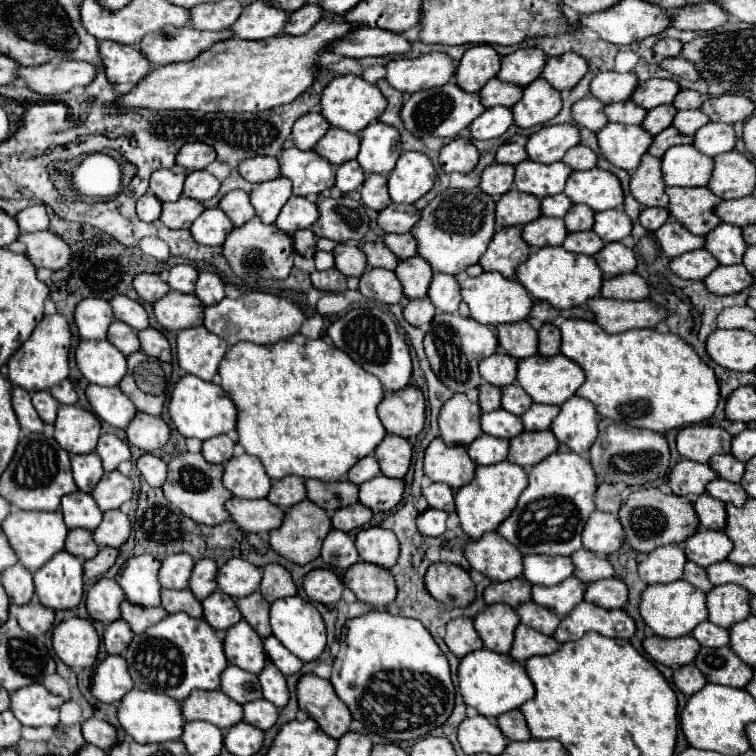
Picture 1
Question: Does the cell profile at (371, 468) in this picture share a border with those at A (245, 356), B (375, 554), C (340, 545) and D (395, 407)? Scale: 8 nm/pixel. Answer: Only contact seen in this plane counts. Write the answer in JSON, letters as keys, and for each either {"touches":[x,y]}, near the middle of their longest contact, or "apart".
{"A":{"touches":[357,462]},"B":"apart","C":"apart","D":"apart"}

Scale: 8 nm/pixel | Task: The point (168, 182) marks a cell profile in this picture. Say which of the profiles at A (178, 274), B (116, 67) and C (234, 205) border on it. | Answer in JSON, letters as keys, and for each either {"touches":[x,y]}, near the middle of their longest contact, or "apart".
{"A":"apart","B":"apart","C":"apart"}

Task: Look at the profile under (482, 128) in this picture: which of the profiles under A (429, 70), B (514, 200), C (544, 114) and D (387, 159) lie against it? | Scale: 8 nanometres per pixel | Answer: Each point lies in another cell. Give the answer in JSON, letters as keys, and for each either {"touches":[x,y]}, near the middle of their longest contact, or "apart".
{"A":"apart","B":"apart","C":{"touches":[513,115]},"D":"apart"}

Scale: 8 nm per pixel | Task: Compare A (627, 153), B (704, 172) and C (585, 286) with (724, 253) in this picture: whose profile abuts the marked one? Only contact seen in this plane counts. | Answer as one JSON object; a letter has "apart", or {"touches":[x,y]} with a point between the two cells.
{"A":"apart","B":"apart","C":"apart"}

